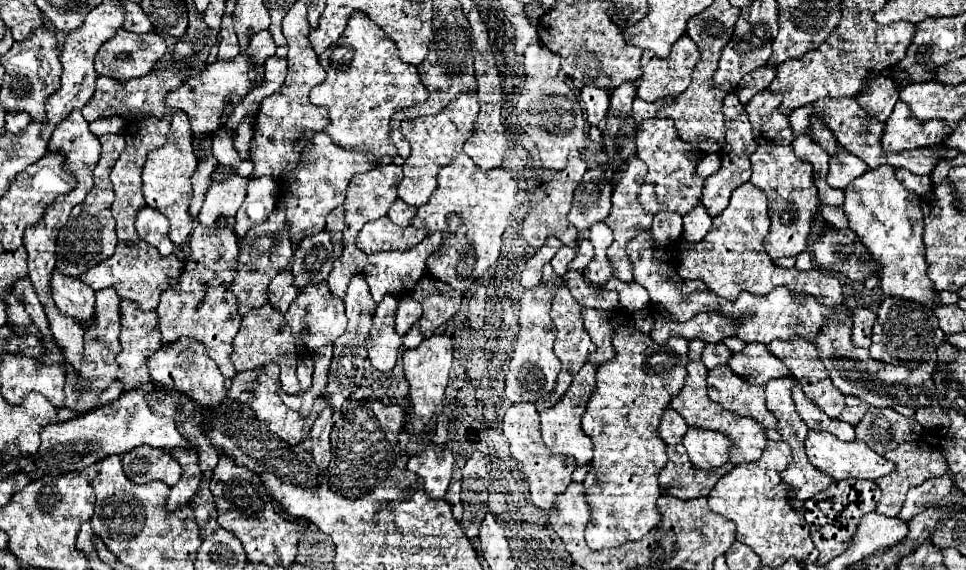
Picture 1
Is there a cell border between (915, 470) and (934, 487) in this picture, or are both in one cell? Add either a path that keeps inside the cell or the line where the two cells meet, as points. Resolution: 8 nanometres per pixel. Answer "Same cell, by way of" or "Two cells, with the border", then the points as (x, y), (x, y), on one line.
Two cells, with the border (898, 516), (905, 503), (907, 492), (911, 488), (922, 484), (926, 479), (948, 473)

